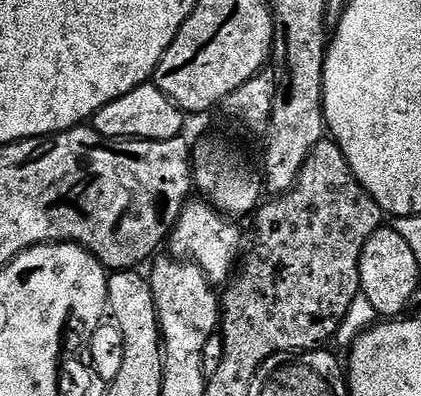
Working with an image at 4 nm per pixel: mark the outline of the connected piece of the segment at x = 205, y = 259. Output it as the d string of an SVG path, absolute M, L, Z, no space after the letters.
M193 200L181 211L180 220L176 222L170 234L170 246L172 245L170 253L177 259L190 261L198 266L213 286L220 287L233 276L232 268L235 267L236 256L240 253L240 229L236 226L239 224L229 219L207 200L199 200Z

